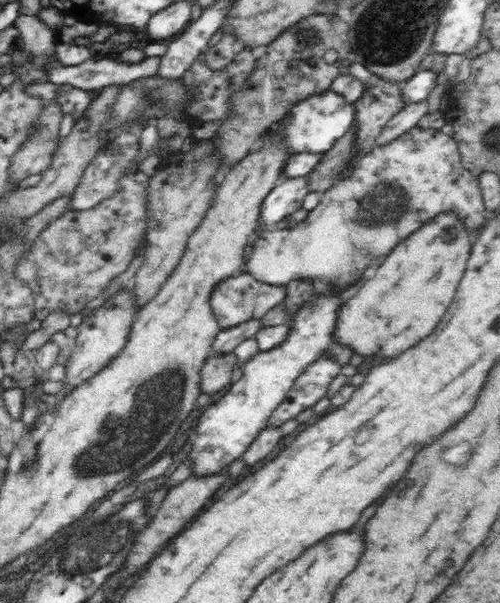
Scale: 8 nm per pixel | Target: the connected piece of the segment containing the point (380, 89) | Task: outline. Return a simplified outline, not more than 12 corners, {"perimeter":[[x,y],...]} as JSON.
{"perimeter":[[362,64],[346,71],[362,82],[353,105],[355,154],[340,177],[374,150],[386,123],[404,107],[402,84]]}

